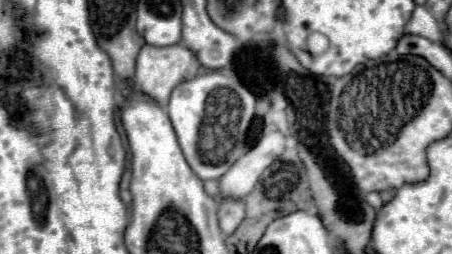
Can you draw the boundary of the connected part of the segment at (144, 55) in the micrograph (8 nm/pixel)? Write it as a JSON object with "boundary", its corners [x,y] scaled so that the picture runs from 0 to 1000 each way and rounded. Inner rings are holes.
{"boundary":[[[321,173],[303,220],[303,276],[299,276],[299,339],[330,370],[334,386],[343,386],[356,417],[369,409],[378,354],[405,323],[427,307],[431,291],[440,291],[445,252],[431,220],[431,205],[423,205],[418,189],[409,189],[405,173],[387,173],[387,181],[338,181],[338,173]]]}

